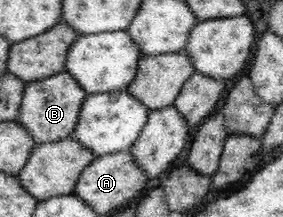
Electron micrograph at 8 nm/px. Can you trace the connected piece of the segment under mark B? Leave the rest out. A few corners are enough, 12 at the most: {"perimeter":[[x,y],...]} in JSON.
{"perimeter":[[67,71],[27,82],[16,121],[37,145],[75,133],[87,94]]}

